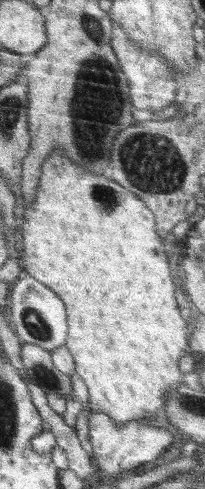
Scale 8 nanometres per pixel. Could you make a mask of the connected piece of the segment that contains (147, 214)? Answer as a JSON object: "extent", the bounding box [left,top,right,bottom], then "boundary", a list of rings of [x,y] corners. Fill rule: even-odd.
{"extent":[21,148,187,425],"boundary":[[[58,148],[42,164],[42,176],[38,182],[38,191],[35,193],[35,200],[25,205],[23,212],[23,235],[24,255],[21,268],[23,273],[39,280],[44,286],[55,292],[64,302],[66,308],[66,321],[68,333],[64,346],[71,354],[75,370],[85,382],[90,402],[91,413],[103,413],[110,416],[116,425],[125,424],[127,421],[139,421],[139,419],[156,418],[155,412],[163,408],[161,404],[167,400],[167,393],[175,390],[183,383],[183,372],[180,371],[179,360],[187,352],[187,326],[179,314],[179,306],[175,302],[175,284],[171,282],[169,266],[167,266],[167,256],[163,248],[163,240],[159,238],[157,231],[157,221],[154,213],[151,213],[149,206],[139,200],[135,193],[125,190],[123,185],[117,184],[114,180],[109,180],[109,175],[96,175],[91,171],[86,171],[83,167],[76,165],[70,156],[62,148]]]}

